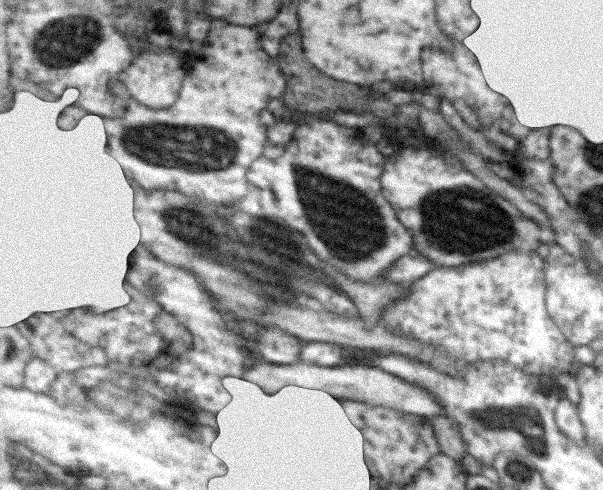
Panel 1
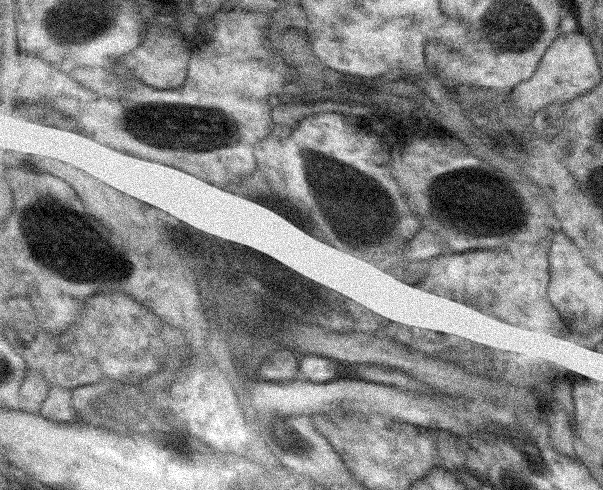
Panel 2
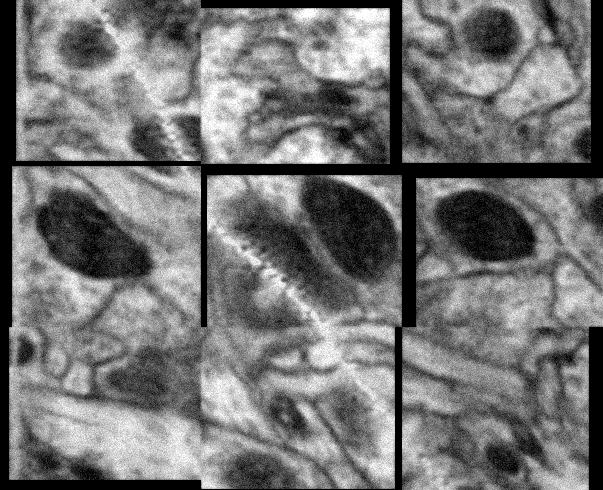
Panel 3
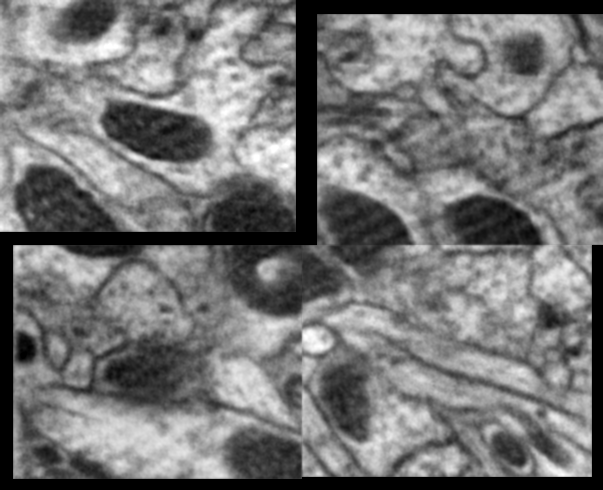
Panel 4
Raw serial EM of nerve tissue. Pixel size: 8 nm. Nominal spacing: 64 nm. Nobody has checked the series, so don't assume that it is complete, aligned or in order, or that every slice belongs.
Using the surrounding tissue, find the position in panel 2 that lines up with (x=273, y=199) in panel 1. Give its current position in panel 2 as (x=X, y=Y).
(x=281, y=178)

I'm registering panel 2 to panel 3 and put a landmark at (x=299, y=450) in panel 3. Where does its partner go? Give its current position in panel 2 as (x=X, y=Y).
(x=295, y=466)

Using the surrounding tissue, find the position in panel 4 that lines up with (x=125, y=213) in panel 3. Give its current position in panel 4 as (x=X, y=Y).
(x=103, y=192)

